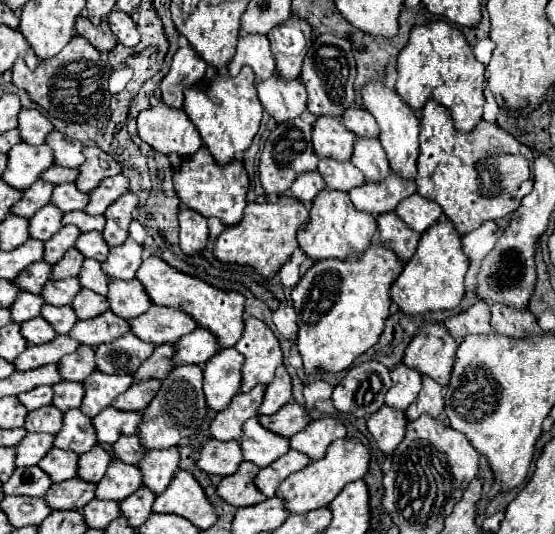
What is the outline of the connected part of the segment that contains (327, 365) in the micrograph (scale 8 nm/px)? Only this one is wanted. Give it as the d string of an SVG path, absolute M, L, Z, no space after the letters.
M371 243L361 255L349 255L345 261L323 259L313 263L291 291L299 325L297 349L303 357L305 373L313 373L315 369L343 371L377 343L389 317L389 289L403 271L403 265L381 243Z

